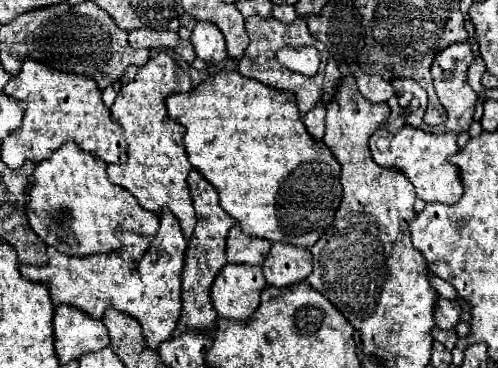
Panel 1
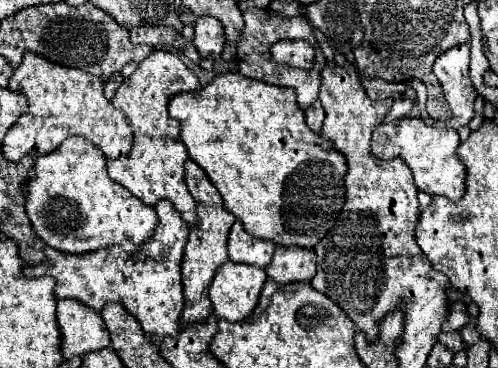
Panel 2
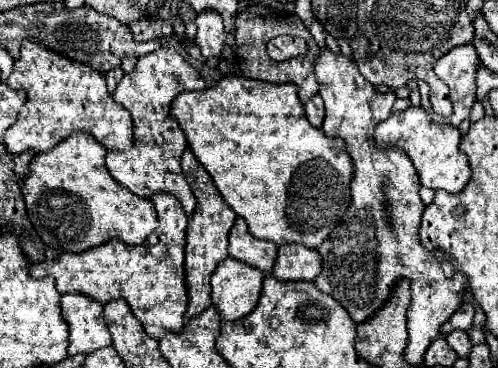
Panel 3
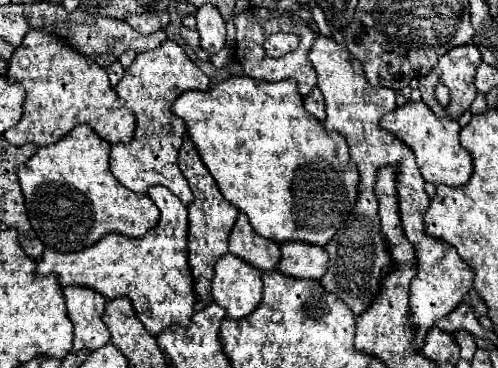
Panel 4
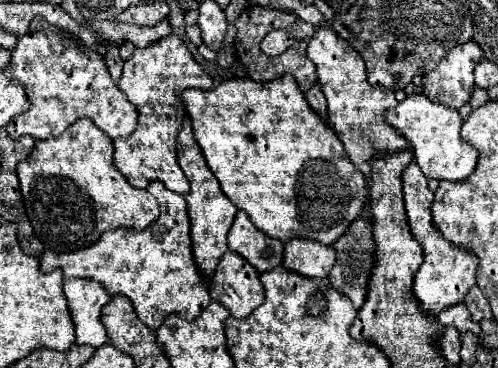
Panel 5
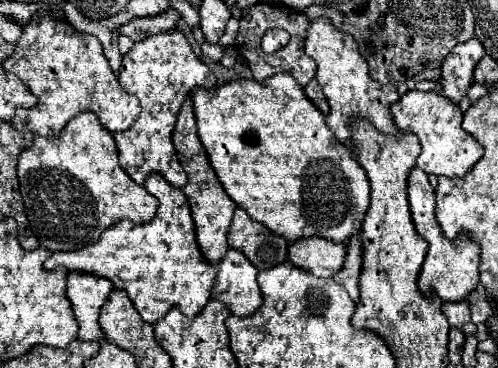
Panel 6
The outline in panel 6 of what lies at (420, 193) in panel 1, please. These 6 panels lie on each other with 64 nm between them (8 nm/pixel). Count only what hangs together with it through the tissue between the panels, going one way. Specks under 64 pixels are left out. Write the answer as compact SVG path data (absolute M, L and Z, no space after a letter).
M408 90L396 104L392 104L392 118L398 130L418 136L418 142L422 146L418 166L426 174L462 178L474 168L474 164L482 156L480 144L476 144L476 140L462 130L462 112L458 104L452 104L440 94Z

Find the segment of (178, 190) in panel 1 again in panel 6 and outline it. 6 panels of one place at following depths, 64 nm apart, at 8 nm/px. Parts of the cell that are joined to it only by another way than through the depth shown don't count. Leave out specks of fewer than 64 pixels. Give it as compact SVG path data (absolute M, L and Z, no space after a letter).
M170 30L164 34L150 36L142 42L136 42L134 48L122 58L122 70L118 82L124 90L128 90L128 94L138 98L142 108L136 124L130 130L114 134L114 142L118 148L118 162L122 170L140 186L150 174L156 172L162 174L162 178L174 188L184 188L186 176L172 144L176 116L180 114L182 102L192 88L196 86L212 88L216 84L214 74L208 70L206 64L198 60L186 36L178 30Z

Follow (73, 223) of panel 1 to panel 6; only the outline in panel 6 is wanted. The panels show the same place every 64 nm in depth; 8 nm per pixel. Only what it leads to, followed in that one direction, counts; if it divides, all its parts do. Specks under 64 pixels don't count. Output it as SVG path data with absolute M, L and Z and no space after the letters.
M82 112L82 116L70 120L56 136L34 136L34 144L26 148L18 158L18 180L30 228L38 242L52 252L80 250L88 244L94 244L106 228L122 220L146 224L154 218L158 208L158 200L148 194L144 186L134 184L130 176L120 168L114 138L100 126L92 112Z

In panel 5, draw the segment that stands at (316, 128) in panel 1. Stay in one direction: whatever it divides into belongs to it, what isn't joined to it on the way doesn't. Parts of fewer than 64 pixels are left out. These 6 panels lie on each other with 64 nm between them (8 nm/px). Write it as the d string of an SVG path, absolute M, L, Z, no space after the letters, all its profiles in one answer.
M314 84L304 96L306 96L306 102L310 104L310 108L312 108L314 112L318 112L318 116L320 116L322 120L326 120L326 98L324 98L324 94L320 92L320 86Z

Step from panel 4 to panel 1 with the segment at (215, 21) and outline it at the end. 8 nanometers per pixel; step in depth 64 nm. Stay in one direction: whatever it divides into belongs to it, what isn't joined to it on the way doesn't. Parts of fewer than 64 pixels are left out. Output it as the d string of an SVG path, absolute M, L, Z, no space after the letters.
M198 22L190 38L196 56L206 64L220 64L226 54L226 44L222 32L210 22Z

